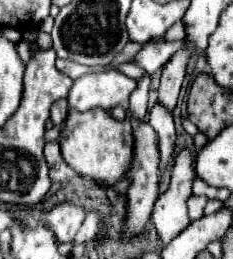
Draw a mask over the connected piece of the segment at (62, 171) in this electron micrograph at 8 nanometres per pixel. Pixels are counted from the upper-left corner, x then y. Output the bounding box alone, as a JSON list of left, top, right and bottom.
[45,142,79,182]

